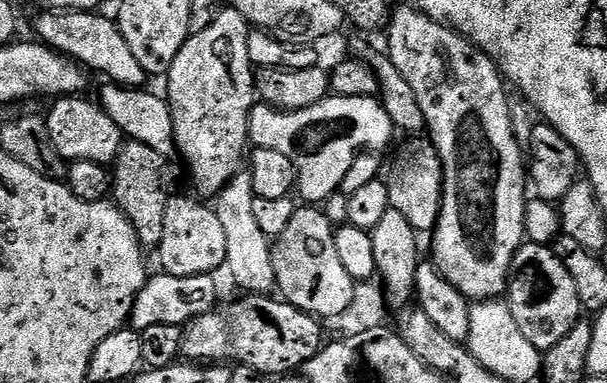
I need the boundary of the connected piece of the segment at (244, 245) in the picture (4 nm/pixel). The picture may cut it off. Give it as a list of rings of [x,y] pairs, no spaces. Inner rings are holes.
[[[243,169],[216,195],[215,210],[223,224],[223,230],[227,233],[227,271],[233,274],[234,281],[244,288],[244,292],[269,295],[277,286],[277,278],[270,236],[265,235],[263,229],[259,229],[255,218],[256,200],[250,172]]]

